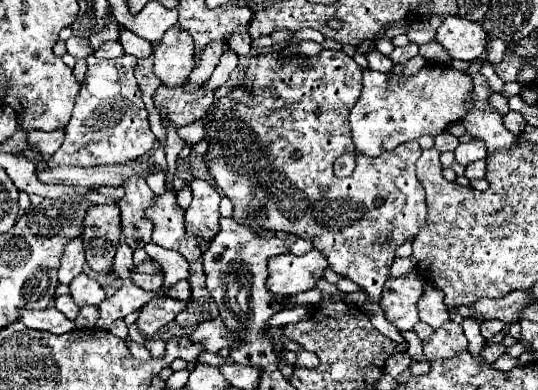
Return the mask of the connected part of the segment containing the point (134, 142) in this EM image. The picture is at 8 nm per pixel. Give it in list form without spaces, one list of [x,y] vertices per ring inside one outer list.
[[[122,55],[118,59],[100,61],[88,57],[86,79],[76,97],[72,119],[66,127],[66,137],[62,147],[50,157],[48,167],[94,167],[104,163],[124,163],[138,159],[152,151],[156,137],[148,125],[146,105],[142,93],[136,85],[134,67],[138,59],[132,55]]]

